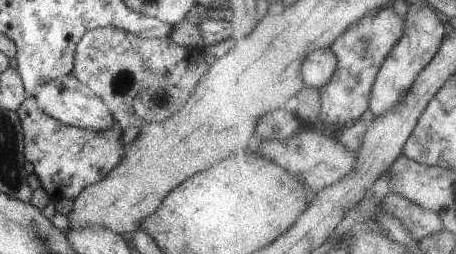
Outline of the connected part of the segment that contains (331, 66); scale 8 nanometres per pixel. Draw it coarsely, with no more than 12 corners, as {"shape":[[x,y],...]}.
{"shape":[[333,47],[312,53],[304,65],[306,83],[323,89],[338,72]]}

